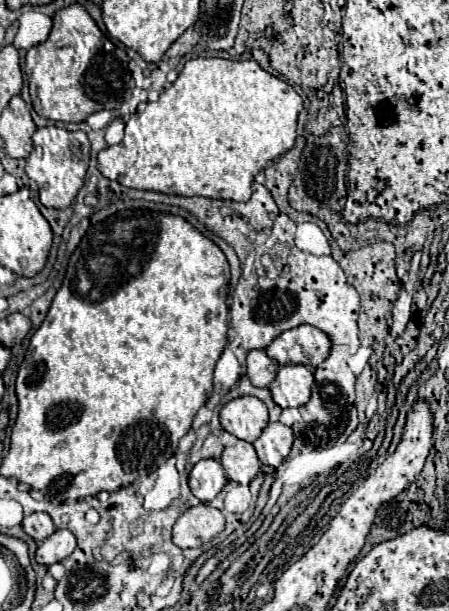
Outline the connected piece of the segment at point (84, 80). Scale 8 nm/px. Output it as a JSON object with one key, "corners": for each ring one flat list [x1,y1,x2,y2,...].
{"corners":[[80,4,56,12,48,40,28,50,24,72,38,116,60,122,84,122,94,112,116,110,132,80,128,56,100,32]]}

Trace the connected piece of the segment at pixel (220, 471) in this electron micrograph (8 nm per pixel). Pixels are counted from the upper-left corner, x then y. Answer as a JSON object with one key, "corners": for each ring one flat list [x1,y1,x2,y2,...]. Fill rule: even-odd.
{"corners":[[212,458,200,460,190,472,190,490,202,502,214,500,226,482,228,480,222,464]]}

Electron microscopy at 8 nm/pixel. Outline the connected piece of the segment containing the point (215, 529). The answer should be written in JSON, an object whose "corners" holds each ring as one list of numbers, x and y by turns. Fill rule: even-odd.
{"corners":[[198,504,186,510,172,528,172,542,180,548,198,548,208,544,224,530,224,514,210,504]]}

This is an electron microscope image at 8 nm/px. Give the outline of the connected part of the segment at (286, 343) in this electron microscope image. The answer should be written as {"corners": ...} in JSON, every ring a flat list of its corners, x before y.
{"corners":[[302,324,302,326,296,326,296,328,290,328,286,332,282,332,268,348,268,356,274,358,278,364,292,364,290,356,288,356,288,350,294,348,294,346,300,346,302,348,302,354,308,356,308,368,314,370,318,360,322,360,322,350,326,350,326,356,328,356,328,350,332,348,332,340,328,334,324,334,322,330,310,326,310,324]]}

